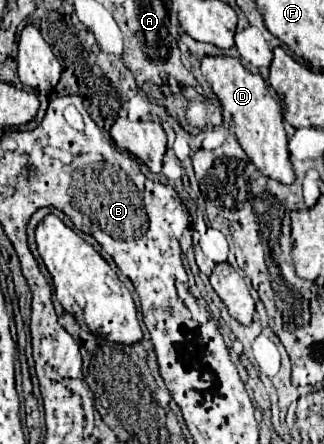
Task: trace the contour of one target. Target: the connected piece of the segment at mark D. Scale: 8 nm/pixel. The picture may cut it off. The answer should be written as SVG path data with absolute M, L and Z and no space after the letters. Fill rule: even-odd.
M204 55L202 59L202 75L216 93L216 97L222 103L226 123L232 127L238 143L246 151L246 155L252 159L252 163L258 167L258 171L270 179L276 179L280 183L294 183L294 169L290 163L288 153L288 137L284 131L284 119L282 119L282 107L276 97L272 97L268 85L260 77L260 73L248 71L240 59L222 55L212 57Z

